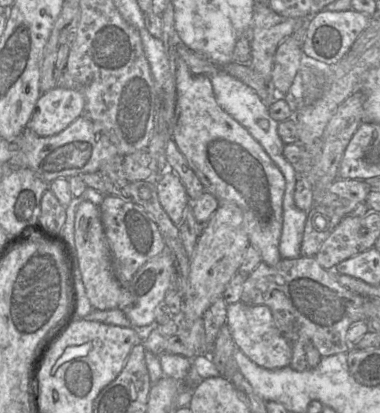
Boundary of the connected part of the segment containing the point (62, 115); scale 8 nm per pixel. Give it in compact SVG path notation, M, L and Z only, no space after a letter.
M56 86L39 97L28 129L42 137L55 135L80 117L84 106L81 92Z

